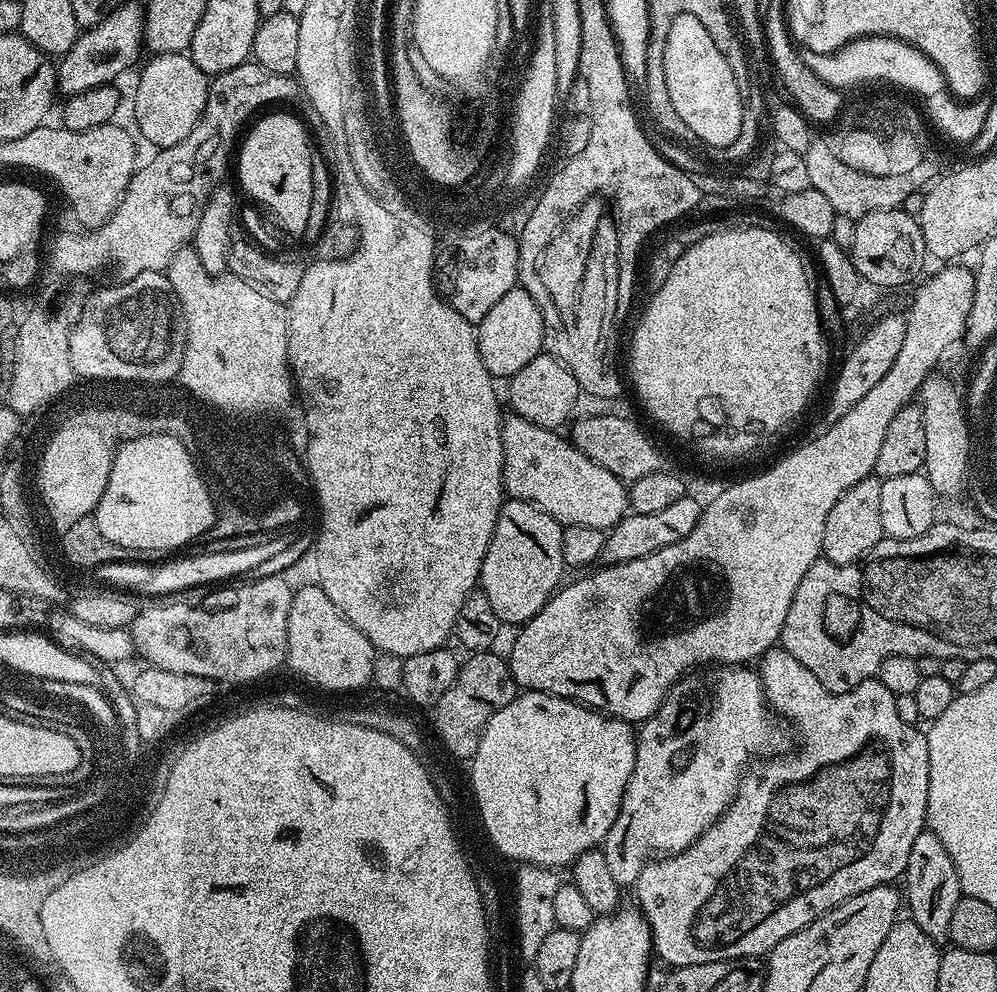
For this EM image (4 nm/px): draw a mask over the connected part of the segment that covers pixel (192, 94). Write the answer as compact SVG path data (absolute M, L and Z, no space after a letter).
M158 52L147 58L136 80L136 97L132 100L135 131L140 131L153 144L153 149L178 146L178 142L194 130L206 110L210 77L192 61L191 55L182 52Z

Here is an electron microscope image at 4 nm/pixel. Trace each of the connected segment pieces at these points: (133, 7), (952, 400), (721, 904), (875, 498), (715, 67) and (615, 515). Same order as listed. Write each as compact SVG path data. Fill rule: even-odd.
M125 2L118 6L102 22L93 28L85 28L76 37L74 46L66 55L59 57L56 64L56 86L61 97L82 94L94 86L119 81L119 76L135 62L141 59L144 42L144 8L141 5ZM140 56L140 57L139 57Z
M933 374L922 382L918 393L918 403L922 410L922 426L926 426L926 458L924 459L923 475L928 477L930 486L941 497L964 496L968 482L968 454L971 450L971 434L968 416L965 412L965 397L961 389L958 390L952 385L948 376Z
M777 646L777 647L775 647L775 648L771 648L771 650L770 650L770 651L768 651L768 652L766 652L766 653L764 653L764 655L763 655L763 656L761 656L761 657L760 657L760 659L759 659L759 661L758 661L758 671L759 671L759 673L760 673L760 681L761 681L761 682L762 682L762 686L763 686L763 687L764 687L764 696L765 696L765 698L766 698L766 699L767 699L767 700L768 700L768 702L769 702L769 705L770 705L770 707L771 707L771 709L772 709L772 711L773 711L773 712L775 712L775 713L777 713L777 714L779 714L779 715L780 715L780 716L781 716L781 717L783 717L783 719L784 719L784 720L785 720L785 721L787 721L787 723L788 723L788 724L789 724L789 725L791 725L791 727L792 727L792 728L793 728L793 729L795 729L795 731L796 731L796 732L797 732L797 733L798 733L798 747L797 747L797 748L796 748L796 749L795 749L795 751L793 751L793 752L792 752L792 753L791 753L791 754L788 754L788 755L785 755L785 756L784 756L784 757L783 757L783 758L776 758L776 759L773 759L773 760L772 760L772 761L771 761L771 762L768 762L768 763L765 763L765 764L768 764L768 765L766 765L766 766L765 766L765 768L764 768L764 769L762 769L762 770L761 770L761 772L756 772L756 773L754 773L754 774L753 774L753 776L752 776L752 773L751 773L751 774L748 774L748 775L745 775L745 777L744 777L744 779L743 779L743 780L741 780L741 781L740 781L740 789L738 789L738 790L737 790L737 791L736 791L736 796L735 796L735 797L734 797L734 798L733 798L733 799L732 799L732 804L731 804L731 806L730 806L730 807L729 807L729 808L728 808L728 809L726 809L726 810L725 810L725 812L724 812L724 815L723 815L723 816L721 816L721 817L720 817L720 819L719 819L719 820L716 820L716 821L714 821L714 822L713 822L713 824L712 824L712 825L710 825L710 826L709 826L709 828L707 828L707 830L706 830L706 831L705 831L705 832L704 832L704 833L702 833L702 835L701 835L701 836L699 836L699 838L698 838L698 839L697 839L697 840L695 840L695 842L694 842L694 843L693 843L693 844L691 844L691 845L690 845L690 846L689 846L689 847L688 847L688 848L686 848L686 849L683 849L683 850L676 850L676 851L673 851L673 853L674 853L674 854L673 854L673 856L668 856L668 855L669 855L669 854L664 854L664 855L661 855L661 856L660 856L660 857L659 857L659 858L653 858L653 859L651 859L651 860L649 860L649 862L648 862L648 865L647 865L647 866L646 866L646 867L644 867L644 869L643 869L643 870L642 870L642 874L638 874L638 878L637 878L637 879L636 879L636 882L635 882L635 885L634 885L634 891L636 891L636 900L637 900L637 902L636 902L636 901L635 901L635 903L636 903L636 904L637 904L637 905L638 905L638 908L639 908L639 911L641 911L641 912L643 912L643 914L644 914L644 918L645 918L645 920L647 920L647 922L648 922L648 925L649 925L649 926L650 926L650 930L651 930L651 931L652 931L652 947L653 947L653 949L654 949L654 952L655 952L655 955L656 955L656 956L657 956L657 957L659 957L659 959L660 959L660 956L661 956L661 958L662 958L662 959L664 959L664 960L665 960L665 962L666 962L666 963L668 963L668 966L671 966L671 967L672 967L672 968L685 968L685 967L686 967L686 966L698 966L698 965L699 965L699 964L705 964L705 963L706 963L706 962L718 962L718 961L719 961L719 960L734 960L734 961L737 961L737 962L740 962L740 961L743 961L743 960L744 960L744 959L745 959L745 958L752 958L752 957L748 957L748 956L760 956L760 955L761 955L761 956L760 956L760 957L763 957L763 956L764 956L764 955L765 955L765 954L767 954L767 953L769 953L769 952L771 952L771 950L772 950L772 948L773 948L773 947L774 947L774 946L778 946L778 942L782 942L782 941L783 941L783 940L785 940L785 939L786 939L786 938L790 938L790 934L794 934L794 933L795 933L795 932L797 932L797 931L798 931L798 930L802 930L802 929L803 929L803 928L804 928L804 927L806 927L806 925L808 925L808 924L809 924L809 923L810 923L810 922L814 922L814 921L815 921L815 920L816 920L816 919L818 919L818 917L820 917L820 916L825 916L825 915L826 915L826 913L828 913L828 911L829 911L829 910L830 910L830 909L831 909L831 908L837 908L837 906L838 906L838 905L839 905L839 904L841 904L841 903L842 903L842 902L846 902L846 901L847 901L847 900L848 900L848 899L850 899L850 898L851 898L851 897L852 897L852 896L857 896L857 895L858 895L858 894L862 894L862 893L863 893L863 892L865 892L865 891L866 891L866 890L870 890L870 889L871 889L871 888L873 888L873 887L874 887L874 886L882 886L882 885L883 885L883 884L892 884L892 883L893 883L893 882L896 882L896 880L897 880L897 881L899 881L899 880L900 880L900 879L901 879L901 877L903 877L903 874L904 874L904 871L905 871L905 870L906 870L906 866L907 866L907 865L908 865L908 863L909 863L909 862L910 862L910 849L912 849L912 847L913 847L913 846L914 846L914 842L915 842L915 841L916 841L916 839L917 839L917 838L918 838L918 834L919 834L919 833L920 833L920 832L923 832L923 831L925 831L925 828L926 828L926 821L927 821L927 819L928 819L928 783L929 783L929 782L930 782L930 754L929 754L929 753L928 753L928 737L927 737L927 735L925 735L925 733L924 733L924 732L923 732L923 731L921 731L921 732L919 732L919 730L918 730L918 729L919 729L919 727L916 727L916 726L913 726L913 725L910 725L910 724L907 724L907 723L906 723L906 722L902 722L902 718L901 718L901 716L899 716L899 714L898 714L898 706L897 706L897 705L896 705L896 697L895 697L895 696L893 696L893 694L892 694L892 692L891 692L891 691L890 691L890 690L886 690L886 686L882 686L882 682L881 682L881 681L880 681L880 679L878 679L878 678L873 678L873 679L870 679L870 680L867 680L867 681L866 681L866 682L862 682L862 683L861 683L861 684L859 684L859 685L858 685L858 686L854 686L854 690L850 690L850 691L849 691L849 692L838 692L838 693L835 693L835 694L834 694L834 693L833 693L833 692L831 692L831 691L830 691L830 690L826 690L826 686L822 686L822 682L818 682L818 678L814 678L814 674L810 674L810 670L806 670L806 666L802 666L802 662L798 662L798 658L794 658L794 657L793 657L793 656L791 656L791 654L790 654L790 653L788 653L788 652L786 652L786 651L784 651L784 649L783 649L783 648L781 648L781 647L779 647L779 646Z
M875 474L862 478L858 486L846 490L842 498L834 502L834 510L830 510L826 518L826 530L822 530L823 559L835 564L855 564L863 561L879 540L885 539L880 481Z
M678 14L678 18L674 18L674 22L670 22L670 34L666 34L666 90L670 90L670 102L674 102L674 110L678 110L682 122L686 122L688 132L692 136L700 138L709 149L721 148L721 150L727 150L739 136L742 123L742 98L739 97L738 85L734 82L733 71L727 58L722 54L717 37L713 36L710 30L706 30L706 26L702 26L702 22L698 22L698 18L694 18L694 14Z
M512 414L504 421L502 430L502 446L504 447L504 490L513 500L525 500L538 506L550 518L554 518L562 526L594 526L610 530L618 521L624 519L629 511L628 490L625 481L610 474L598 462L586 458L582 450L578 450L571 439L560 437L559 431L542 426L534 426L534 422L526 422L526 418Z

